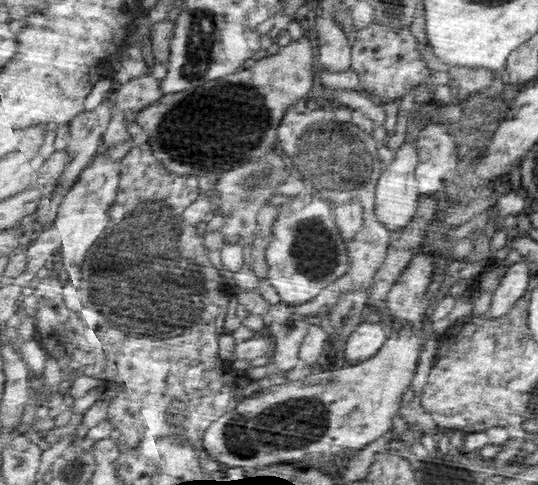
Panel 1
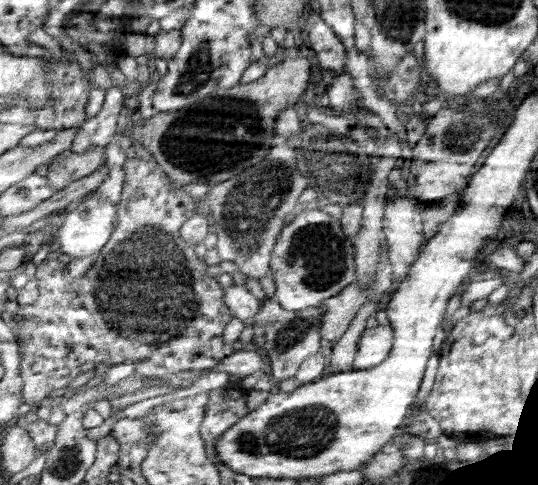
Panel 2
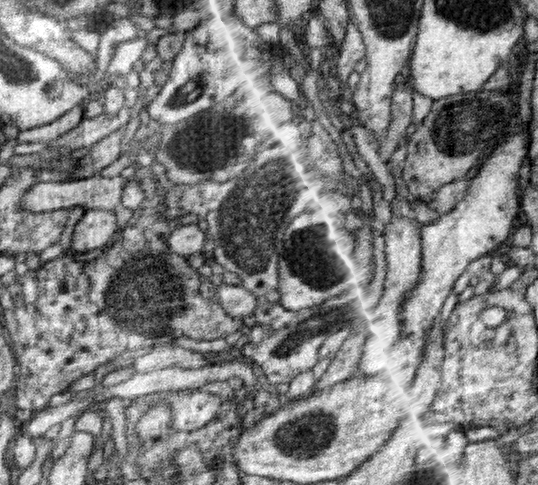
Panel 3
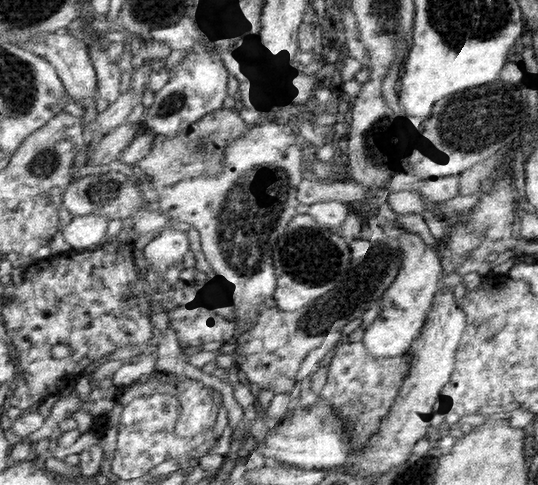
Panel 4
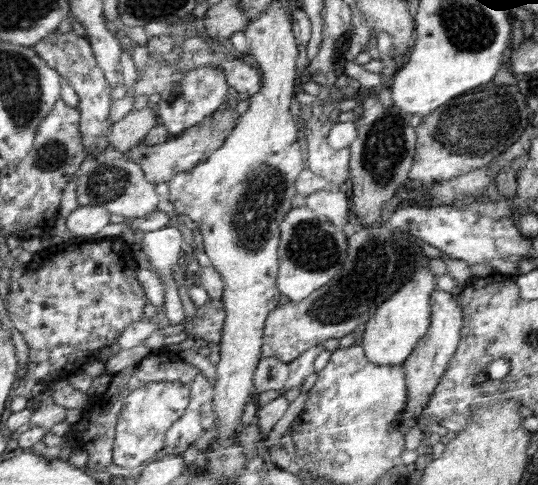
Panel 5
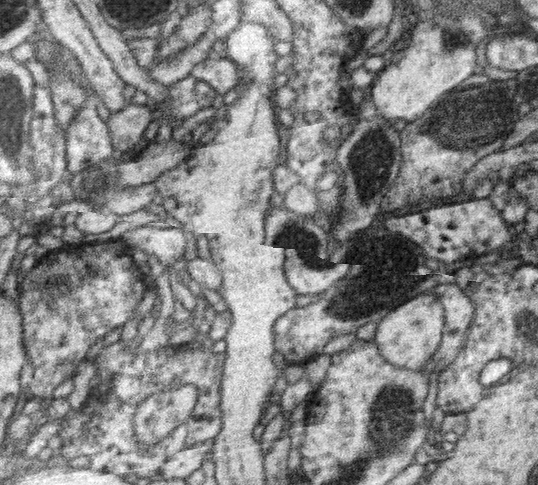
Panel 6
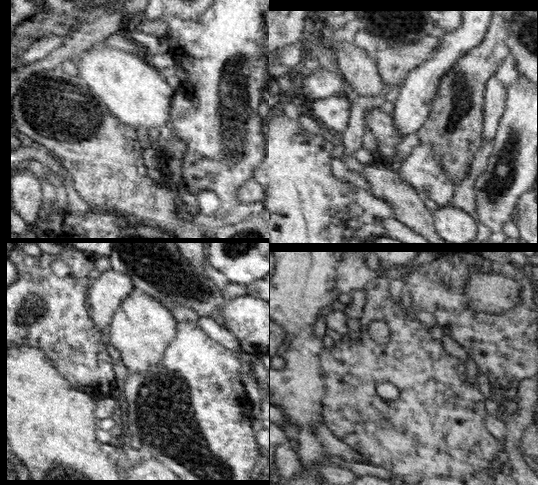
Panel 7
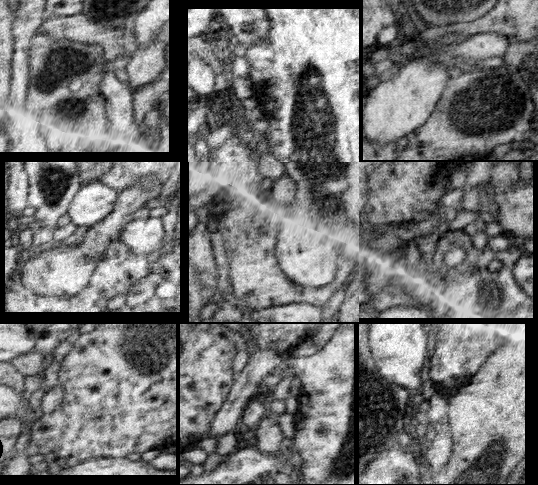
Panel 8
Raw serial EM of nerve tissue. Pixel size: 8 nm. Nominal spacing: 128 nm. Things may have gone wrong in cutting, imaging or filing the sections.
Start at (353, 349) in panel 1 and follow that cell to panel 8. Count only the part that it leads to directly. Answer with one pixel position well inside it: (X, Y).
(399, 341)

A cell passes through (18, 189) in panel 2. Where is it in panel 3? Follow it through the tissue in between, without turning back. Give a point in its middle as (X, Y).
(100, 193)

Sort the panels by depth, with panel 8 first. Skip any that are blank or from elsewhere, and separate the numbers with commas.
8, 7, 6, 5, 4, 3, 2, 1

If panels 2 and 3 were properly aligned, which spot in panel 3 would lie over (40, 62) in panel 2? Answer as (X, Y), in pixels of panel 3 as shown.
(42, 67)

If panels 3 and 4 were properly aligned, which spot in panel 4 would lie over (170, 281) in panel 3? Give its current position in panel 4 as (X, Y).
(163, 284)

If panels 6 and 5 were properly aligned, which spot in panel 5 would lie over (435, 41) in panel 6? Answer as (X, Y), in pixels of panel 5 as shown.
(447, 42)

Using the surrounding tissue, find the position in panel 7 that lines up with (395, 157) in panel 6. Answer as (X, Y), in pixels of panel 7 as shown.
(140, 153)

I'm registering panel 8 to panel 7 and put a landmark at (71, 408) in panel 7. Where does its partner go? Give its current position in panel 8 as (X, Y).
(466, 414)

